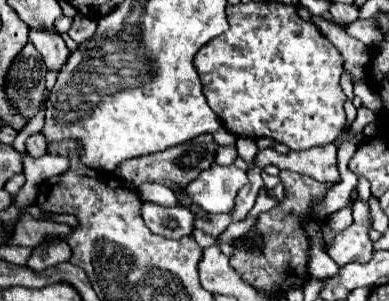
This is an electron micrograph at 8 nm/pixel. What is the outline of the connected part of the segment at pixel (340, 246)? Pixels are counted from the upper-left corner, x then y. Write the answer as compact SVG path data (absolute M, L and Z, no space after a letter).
M360 200L354 202L354 224L338 232L330 246L326 246L326 254L338 264L350 262L366 262L372 258L372 240L368 238L370 222L368 222L368 206Z

